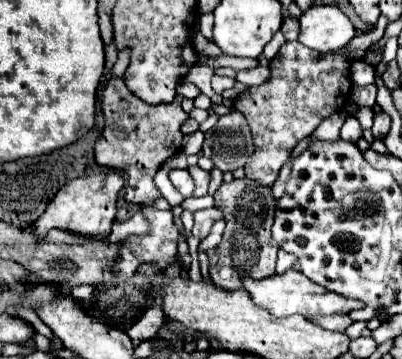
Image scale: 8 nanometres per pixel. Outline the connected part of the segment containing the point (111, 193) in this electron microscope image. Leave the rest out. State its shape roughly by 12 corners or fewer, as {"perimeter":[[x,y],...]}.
{"perimeter":[[116,172],[64,184],[32,226],[108,238],[124,180]]}

